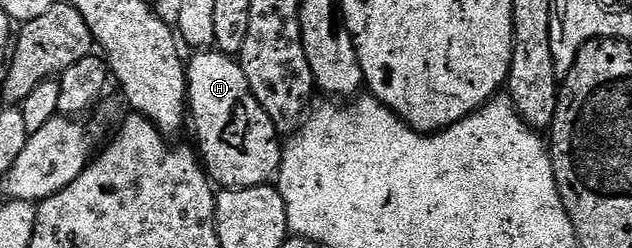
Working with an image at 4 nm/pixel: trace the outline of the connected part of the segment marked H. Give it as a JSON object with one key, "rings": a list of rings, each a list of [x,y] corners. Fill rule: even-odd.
{"rings":[[[199,50],[194,53],[195,56],[190,57],[187,69],[187,103],[189,105],[190,119],[195,119],[195,136],[199,139],[198,155],[201,157],[201,163],[207,169],[208,176],[216,185],[228,188],[252,188],[253,186],[261,186],[262,184],[271,184],[276,179],[279,171],[279,164],[283,161],[283,150],[281,147],[280,133],[275,131],[273,122],[269,118],[269,114],[265,114],[265,110],[261,110],[261,102],[257,102],[257,98],[253,98],[253,94],[249,90],[249,78],[245,78],[245,70],[241,70],[238,59],[227,56],[224,52],[218,50]]]}

